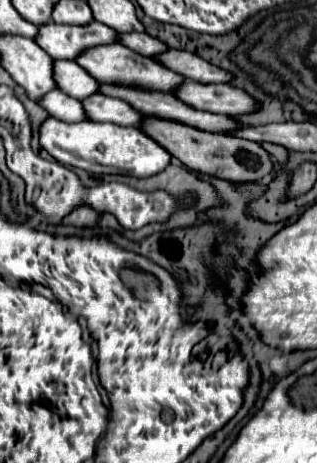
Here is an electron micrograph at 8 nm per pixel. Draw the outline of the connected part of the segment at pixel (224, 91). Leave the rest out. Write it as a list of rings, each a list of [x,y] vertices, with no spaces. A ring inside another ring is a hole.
[[[183,81],[179,89],[173,93],[179,97],[179,101],[201,109],[209,113],[219,113],[219,115],[239,115],[239,113],[251,113],[257,109],[257,103],[241,89],[229,87],[225,83],[215,83],[215,85],[203,85],[195,81]]]

